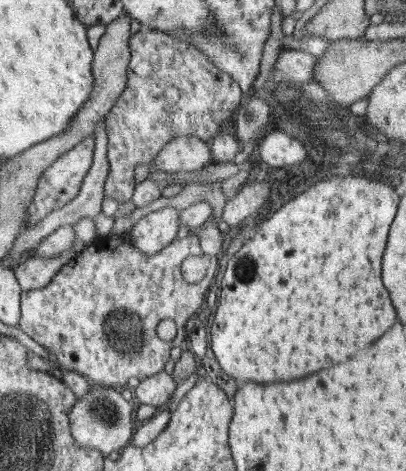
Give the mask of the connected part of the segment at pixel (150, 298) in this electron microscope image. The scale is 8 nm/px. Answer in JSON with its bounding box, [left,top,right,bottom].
[18,232,219,389]

